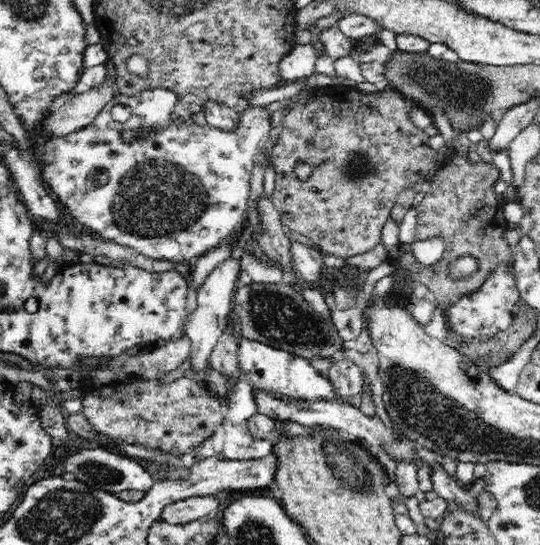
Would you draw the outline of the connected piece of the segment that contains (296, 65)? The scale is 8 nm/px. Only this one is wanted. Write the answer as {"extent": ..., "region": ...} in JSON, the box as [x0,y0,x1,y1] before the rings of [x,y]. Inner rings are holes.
{"extent":[280,45,315,83],"region":[[[296,45],[290,55],[280,63],[280,73],[285,83],[306,81],[314,72],[315,54],[312,45]]]}

